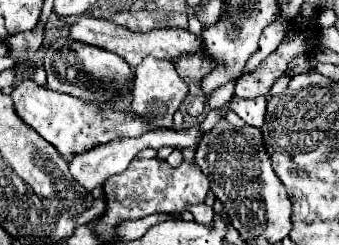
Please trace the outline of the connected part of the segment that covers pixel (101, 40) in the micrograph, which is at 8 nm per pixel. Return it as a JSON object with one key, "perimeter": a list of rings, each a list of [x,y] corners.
{"perimeter":[[[80,16],[74,24],[68,26],[68,34],[70,38],[78,40],[78,42],[86,42],[92,46],[100,46],[106,48],[110,52],[116,52],[118,56],[122,56],[130,66],[138,66],[142,62],[144,56],[154,56],[154,58],[168,58],[168,60],[176,60],[182,54],[202,54],[202,38],[196,38],[194,34],[190,34],[188,30],[180,30],[180,28],[170,28],[170,30],[154,30],[154,32],[146,32],[146,34],[136,34],[130,32],[114,22],[108,20],[100,20],[100,18],[88,18],[88,16]]]}

